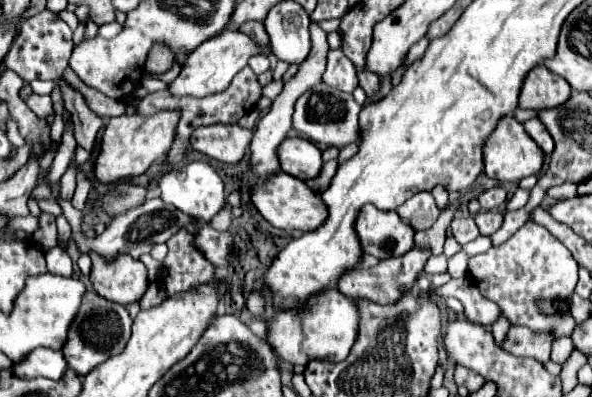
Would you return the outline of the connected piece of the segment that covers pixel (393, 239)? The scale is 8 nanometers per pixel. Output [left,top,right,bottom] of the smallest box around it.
[355,205,413,259]

